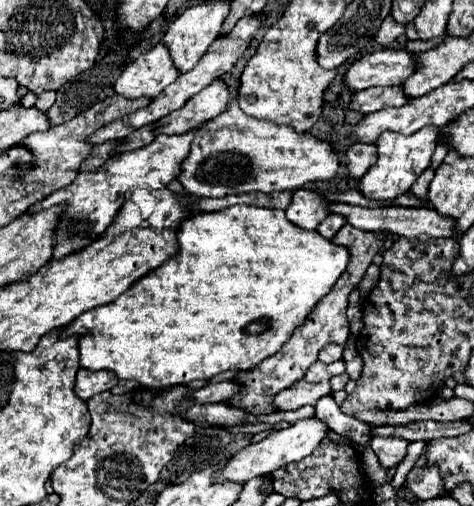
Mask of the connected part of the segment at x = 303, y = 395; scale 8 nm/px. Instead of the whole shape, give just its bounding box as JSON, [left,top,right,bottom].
[275,380,331,410]

